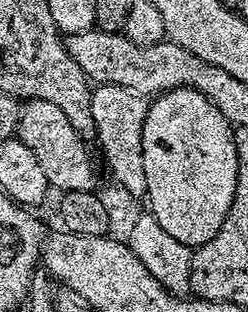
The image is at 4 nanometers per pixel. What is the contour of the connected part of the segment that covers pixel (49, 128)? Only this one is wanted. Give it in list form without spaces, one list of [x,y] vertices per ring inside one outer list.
[[[29,100],[22,105],[17,139],[37,154],[37,162],[41,162],[41,170],[45,170],[45,178],[52,189],[59,188],[60,193],[89,192],[96,187],[95,164],[87,153],[88,145],[53,102]]]

